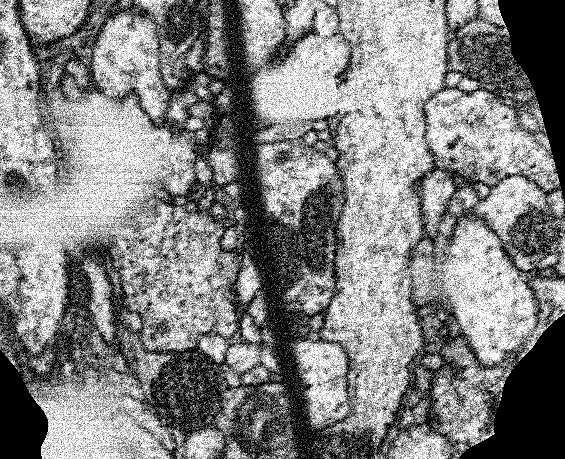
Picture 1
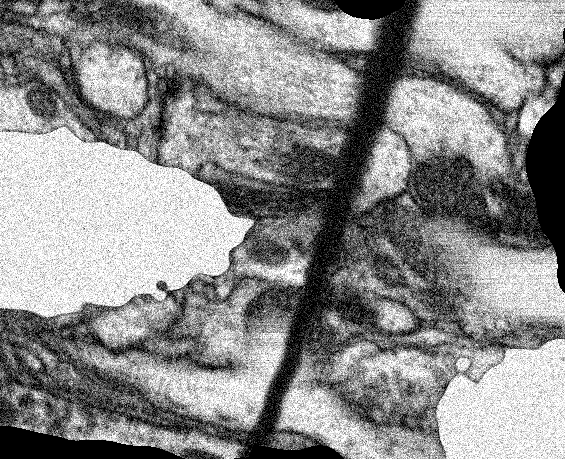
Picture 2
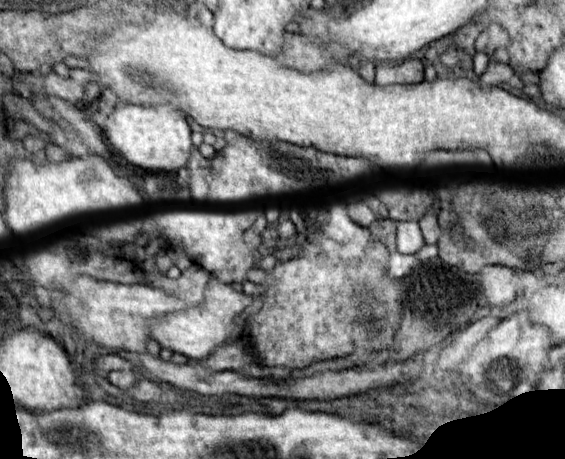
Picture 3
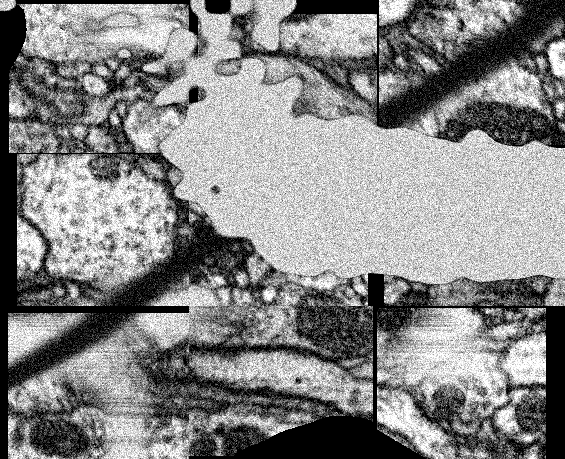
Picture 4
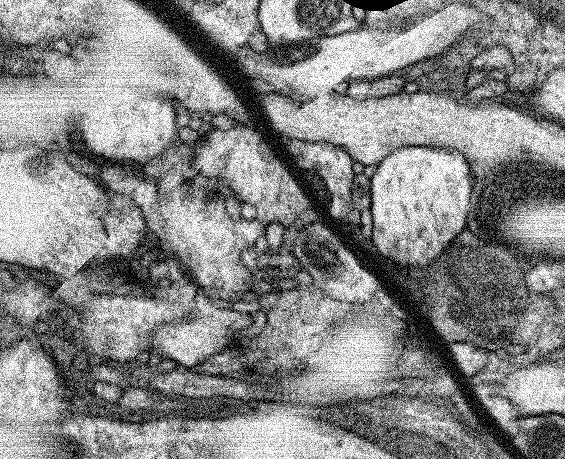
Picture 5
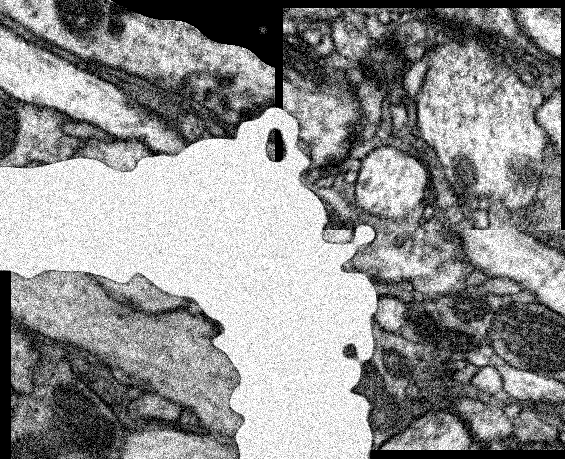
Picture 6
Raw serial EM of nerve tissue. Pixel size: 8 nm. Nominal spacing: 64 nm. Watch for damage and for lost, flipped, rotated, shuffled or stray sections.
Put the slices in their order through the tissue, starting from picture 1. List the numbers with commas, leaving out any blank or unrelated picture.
1, 3, 5, 4, 2, 6

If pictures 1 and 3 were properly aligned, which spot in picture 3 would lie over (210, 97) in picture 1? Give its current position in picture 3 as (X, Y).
(149, 249)

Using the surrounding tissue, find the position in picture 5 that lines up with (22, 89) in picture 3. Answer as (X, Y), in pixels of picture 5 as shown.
(13, 64)

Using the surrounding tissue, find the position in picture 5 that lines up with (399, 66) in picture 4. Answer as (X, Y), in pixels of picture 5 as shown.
(406, 91)

